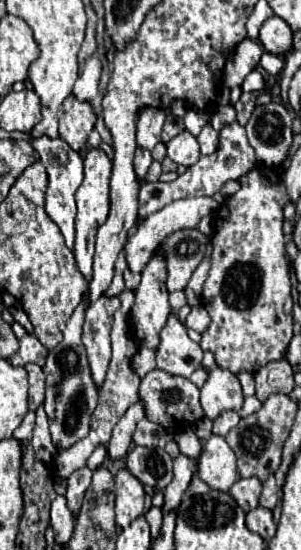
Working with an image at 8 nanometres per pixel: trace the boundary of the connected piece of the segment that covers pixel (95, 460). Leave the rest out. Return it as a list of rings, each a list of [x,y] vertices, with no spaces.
[[[99,445],[93,453],[91,453],[91,457],[87,459],[87,467],[91,469],[91,471],[95,471],[101,463],[103,463],[103,459],[105,459],[105,455],[107,455],[107,449],[103,447],[103,445]]]

